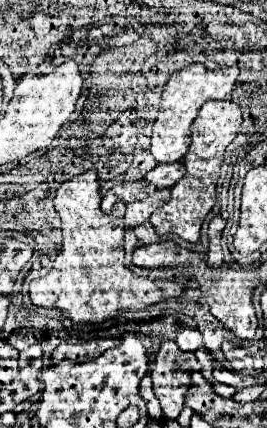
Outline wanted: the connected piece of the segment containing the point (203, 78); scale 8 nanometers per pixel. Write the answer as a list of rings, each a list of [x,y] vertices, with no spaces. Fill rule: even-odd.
[[[191,63],[169,77],[161,95],[159,117],[153,125],[153,135],[151,135],[151,155],[155,157],[157,163],[175,163],[183,159],[189,147],[189,127],[197,117],[201,105],[207,99],[229,99],[233,85],[237,83],[237,75],[239,75],[237,67],[207,69],[201,63]]]

